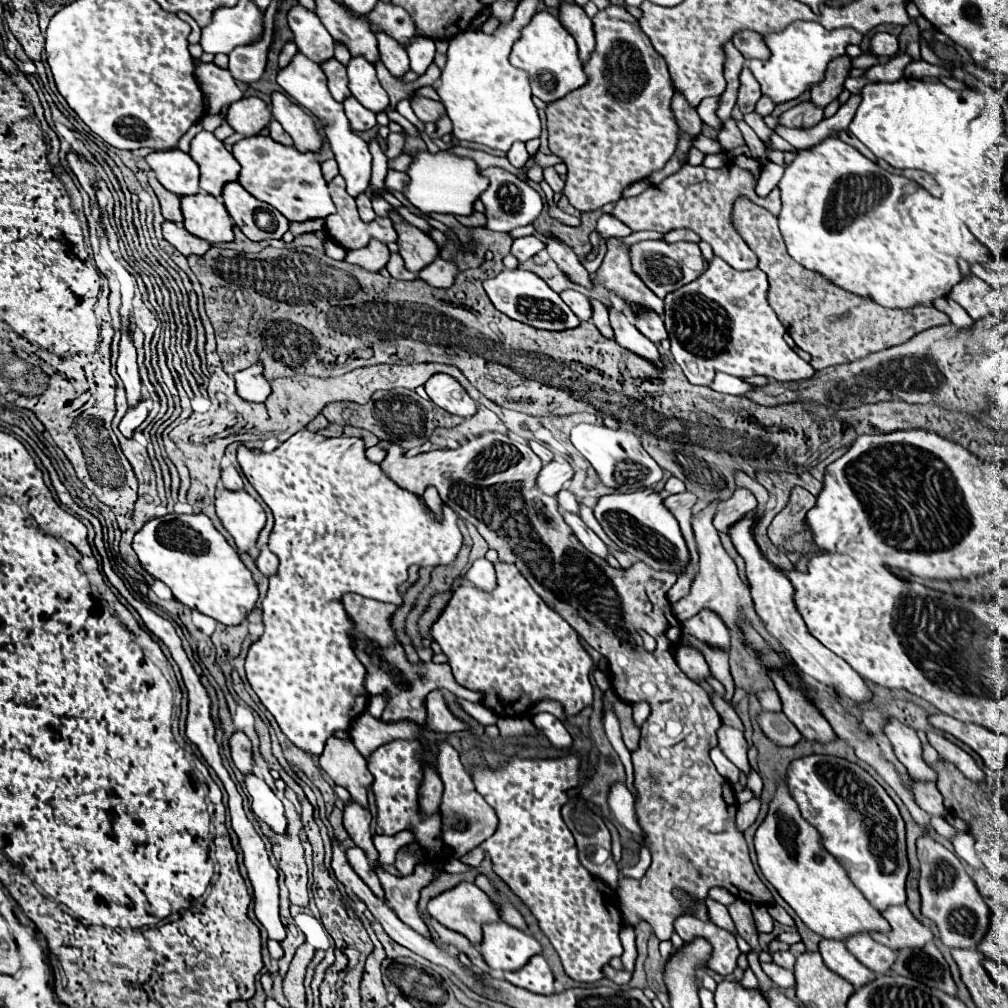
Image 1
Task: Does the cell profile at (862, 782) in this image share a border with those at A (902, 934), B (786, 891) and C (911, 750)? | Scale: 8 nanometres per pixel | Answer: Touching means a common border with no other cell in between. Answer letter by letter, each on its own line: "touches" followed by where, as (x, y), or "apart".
A: touches (893, 905)
B: touches (828, 850)
C: apart

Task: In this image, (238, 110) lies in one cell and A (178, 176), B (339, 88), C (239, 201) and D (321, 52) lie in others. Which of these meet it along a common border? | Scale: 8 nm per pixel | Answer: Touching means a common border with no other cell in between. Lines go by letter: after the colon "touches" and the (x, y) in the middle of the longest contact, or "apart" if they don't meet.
A: apart
B: apart
C: apart
D: apart

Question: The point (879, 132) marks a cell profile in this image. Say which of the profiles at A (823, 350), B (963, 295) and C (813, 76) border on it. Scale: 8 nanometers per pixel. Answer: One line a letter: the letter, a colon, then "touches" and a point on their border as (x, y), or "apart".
A: touches (836, 282)
B: touches (954, 285)
C: apart

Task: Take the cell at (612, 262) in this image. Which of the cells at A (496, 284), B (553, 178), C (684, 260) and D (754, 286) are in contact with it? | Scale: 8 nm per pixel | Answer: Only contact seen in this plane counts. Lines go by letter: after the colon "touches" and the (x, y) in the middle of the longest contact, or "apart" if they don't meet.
A: apart
B: apart
C: touches (641, 277)
D: touches (663, 306)

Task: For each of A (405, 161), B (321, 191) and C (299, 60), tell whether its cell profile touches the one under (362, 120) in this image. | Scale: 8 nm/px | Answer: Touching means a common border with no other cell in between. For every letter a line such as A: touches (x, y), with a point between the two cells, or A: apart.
A: apart
B: apart
C: touches (348, 119)

